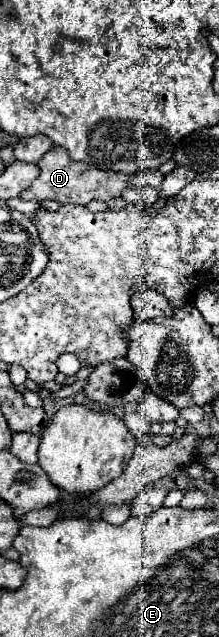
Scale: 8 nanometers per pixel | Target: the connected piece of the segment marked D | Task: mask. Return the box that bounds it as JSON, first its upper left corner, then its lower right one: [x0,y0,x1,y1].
[21,146,129,206]

